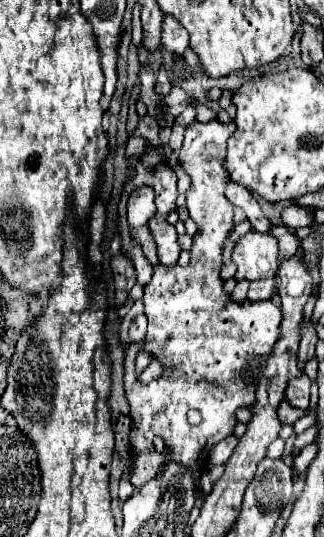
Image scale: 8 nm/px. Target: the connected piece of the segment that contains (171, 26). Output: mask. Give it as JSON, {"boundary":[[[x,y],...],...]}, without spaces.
{"boundary":[[[164,16],[162,24],[162,46],[168,52],[184,54],[188,46],[188,32],[184,32],[184,26],[174,16]]]}

